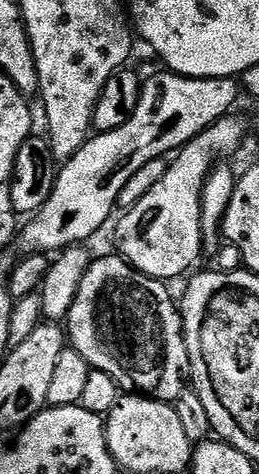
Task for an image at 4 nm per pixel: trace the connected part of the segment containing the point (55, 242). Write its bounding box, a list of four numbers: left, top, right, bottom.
[19,70,242,254]

